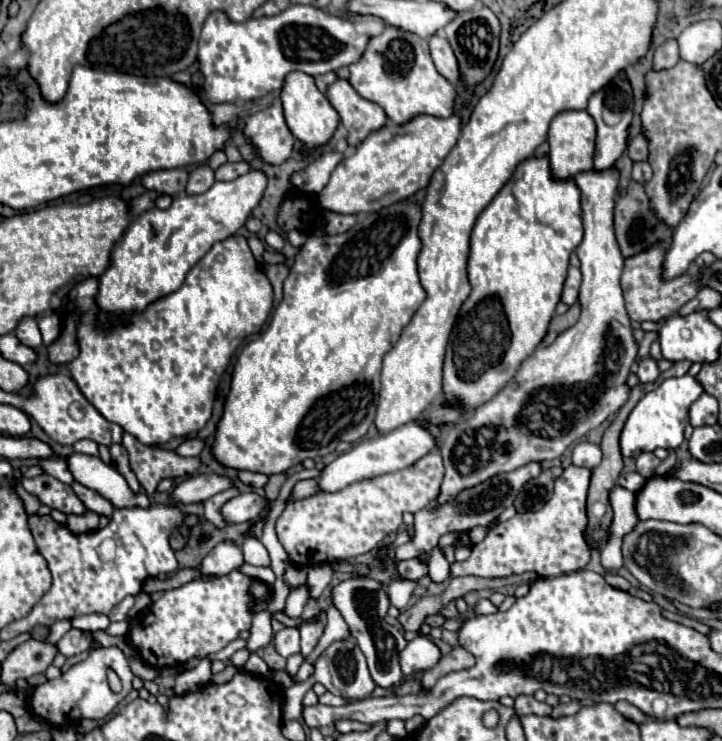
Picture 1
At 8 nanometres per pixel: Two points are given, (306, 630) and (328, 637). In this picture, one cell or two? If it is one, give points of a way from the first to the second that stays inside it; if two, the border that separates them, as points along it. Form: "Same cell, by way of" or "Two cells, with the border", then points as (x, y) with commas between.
Two cells, with the border (305, 658), (316, 648), (316, 645), (318, 644), (318, 641), (320, 640), (322, 633), (324, 632), (327, 621)

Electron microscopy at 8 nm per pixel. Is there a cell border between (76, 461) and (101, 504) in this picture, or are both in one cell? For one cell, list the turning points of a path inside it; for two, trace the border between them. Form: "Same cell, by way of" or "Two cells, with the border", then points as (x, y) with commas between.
Two cells, with the border (74, 481), (81, 483), (84, 487), (88, 487), (88, 489), (92, 489), (92, 491), (96, 491), (104, 499), (110, 501), (115, 508)

